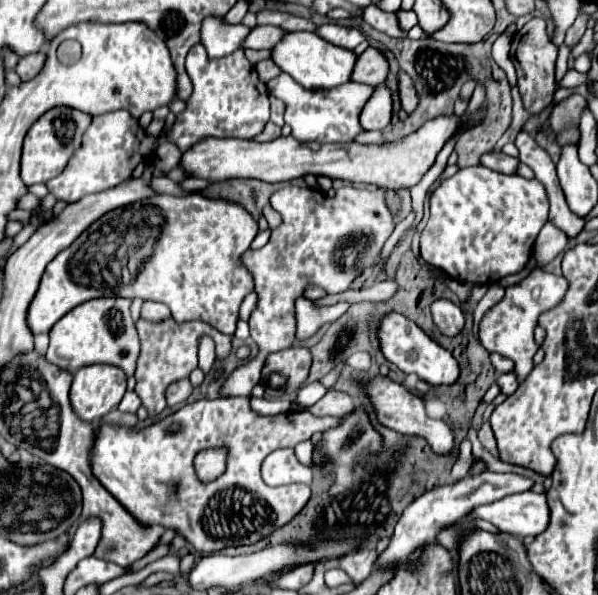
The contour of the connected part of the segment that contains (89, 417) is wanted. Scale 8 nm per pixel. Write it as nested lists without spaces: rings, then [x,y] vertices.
[[[87,365],[73,375],[71,407],[87,423],[105,417],[125,395],[125,375],[113,365]]]

